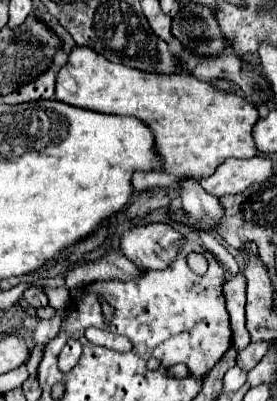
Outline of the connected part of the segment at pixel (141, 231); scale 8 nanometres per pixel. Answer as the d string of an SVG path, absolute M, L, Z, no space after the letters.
M167 223L131 227L119 239L123 255L141 269L165 269L183 243L185 237Z

